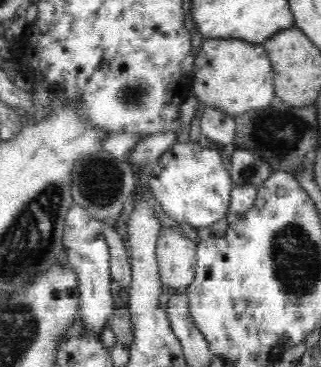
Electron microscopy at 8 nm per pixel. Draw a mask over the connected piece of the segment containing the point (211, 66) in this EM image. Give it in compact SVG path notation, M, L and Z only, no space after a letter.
M210 37L202 40L201 50L195 57L190 93L207 107L236 116L270 107L274 101L274 79L271 59L263 44L242 41L234 37Z

